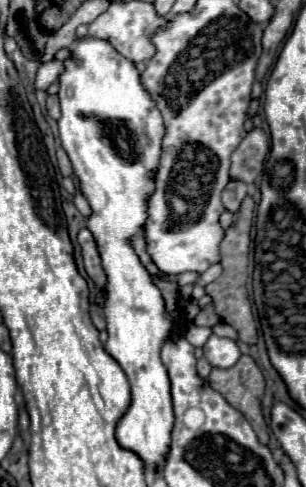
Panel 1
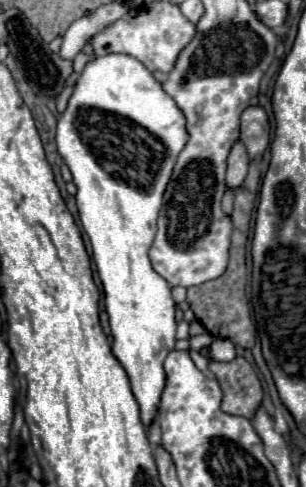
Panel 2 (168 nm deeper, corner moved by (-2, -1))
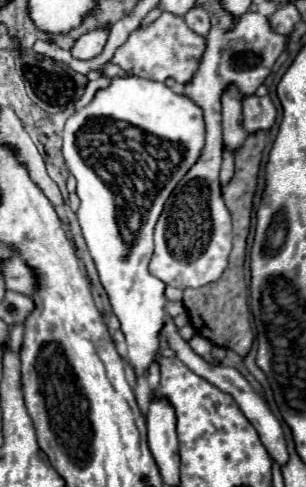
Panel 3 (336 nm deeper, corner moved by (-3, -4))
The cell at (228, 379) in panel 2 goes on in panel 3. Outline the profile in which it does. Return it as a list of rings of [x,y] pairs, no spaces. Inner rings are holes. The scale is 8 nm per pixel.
[[[196,334],[196,336],[190,340],[190,346],[192,346],[192,350],[194,350],[196,354],[200,354],[204,360],[210,360],[210,362],[218,364],[218,362],[216,362],[216,360],[210,356],[210,350],[212,350],[212,342],[210,342],[210,340],[206,340],[204,336]]]

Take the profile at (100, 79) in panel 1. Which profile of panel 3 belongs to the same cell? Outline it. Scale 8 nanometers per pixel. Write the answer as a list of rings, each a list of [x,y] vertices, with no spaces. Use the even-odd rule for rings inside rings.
[[[138,76],[114,78],[108,88],[96,92],[96,98],[74,116],[68,118],[64,128],[62,154],[68,170],[78,180],[78,196],[82,200],[78,208],[78,220],[90,256],[94,258],[100,282],[110,298],[112,310],[120,320],[122,332],[128,344],[128,358],[136,368],[136,374],[144,374],[152,360],[158,358],[160,330],[164,326],[164,282],[148,272],[152,258],[154,224],[164,208],[164,202],[184,178],[184,174],[198,162],[204,148],[204,120],[202,110],[188,96],[172,92],[162,82],[144,80]],[[122,228],[128,228],[132,242],[122,240]]]

